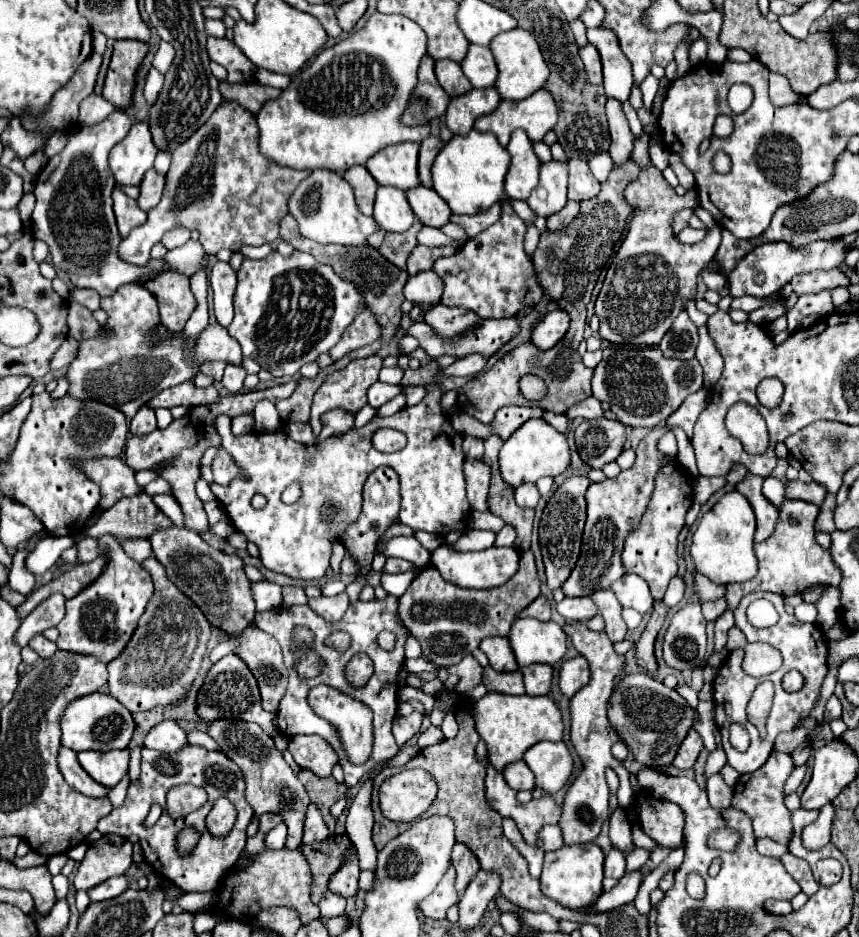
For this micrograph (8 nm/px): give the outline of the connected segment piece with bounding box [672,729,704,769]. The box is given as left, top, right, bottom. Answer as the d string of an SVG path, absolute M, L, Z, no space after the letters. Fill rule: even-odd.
M690 729L688 735L686 735L686 739L682 741L682 745L680 745L680 749L678 749L672 765L678 767L678 769L690 769L696 763L698 753L702 751L702 747L704 747L702 745L702 737L698 735L696 729Z

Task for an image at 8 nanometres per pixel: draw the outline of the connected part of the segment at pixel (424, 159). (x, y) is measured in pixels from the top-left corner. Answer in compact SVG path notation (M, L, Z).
M428 137L422 141L420 145L420 161L418 161L418 173L420 173L420 181L424 187L432 185L432 163L436 159L436 155L440 153L440 149L444 147L444 141L440 137Z

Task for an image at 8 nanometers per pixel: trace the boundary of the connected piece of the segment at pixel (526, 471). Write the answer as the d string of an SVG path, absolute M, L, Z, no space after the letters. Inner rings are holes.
M544 419L526 421L500 449L500 475L512 487L518 487L522 483L536 483L540 477L546 475L562 475L568 465L570 449L566 437L558 433L552 425L548 425Z

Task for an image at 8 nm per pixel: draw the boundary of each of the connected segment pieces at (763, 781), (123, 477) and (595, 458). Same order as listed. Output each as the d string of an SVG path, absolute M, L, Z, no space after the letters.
M772 751L770 759L756 769L750 775L740 775L736 787L734 787L734 799L732 799L732 807L742 809L744 813L748 813L752 817L754 823L754 835L760 837L770 837L778 843L788 845L790 837L792 837L792 821L790 821L790 811L784 807L784 783L788 779L788 775L792 773L794 763L792 757L788 753L778 753Z
M92 459L84 463L84 473L102 489L100 509L110 509L122 497L134 497L144 489L136 485L134 471L122 459Z
M604 417L584 421L576 427L576 447L584 463L592 469L602 469L614 461L626 441L626 427L620 421L608 421Z

